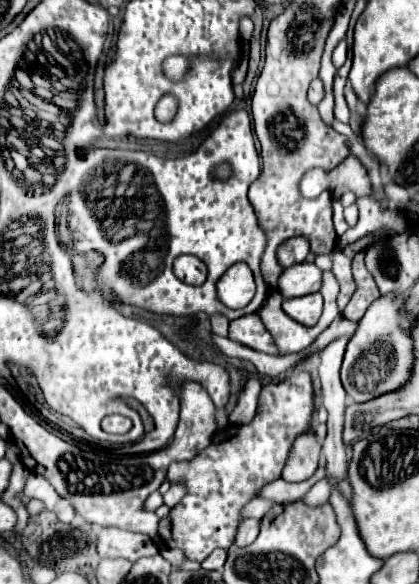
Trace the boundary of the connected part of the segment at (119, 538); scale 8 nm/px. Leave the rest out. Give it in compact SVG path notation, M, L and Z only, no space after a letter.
M107 527L101 529L97 535L97 551L99 557L123 557L131 563L135 563L141 557L151 557L157 555L159 549L153 543L151 537L143 535L143 533L131 533L131 531L123 531L117 527Z

